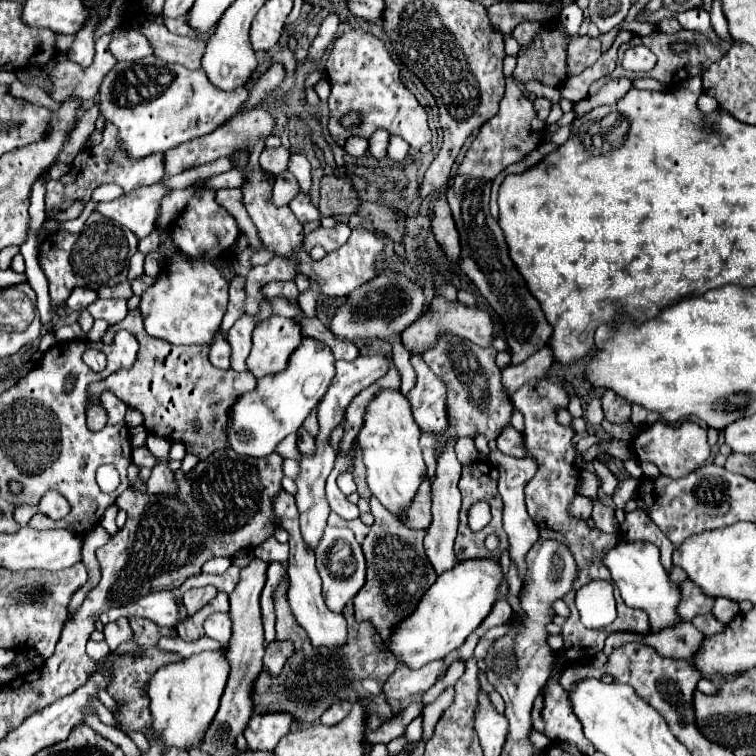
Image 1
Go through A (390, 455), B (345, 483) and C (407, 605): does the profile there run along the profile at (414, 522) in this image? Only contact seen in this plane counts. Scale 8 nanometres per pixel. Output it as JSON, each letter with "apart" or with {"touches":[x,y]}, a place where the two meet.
{"A":{"touches":[412,499]},"B":"apart","C":{"touches":[410,528]}}

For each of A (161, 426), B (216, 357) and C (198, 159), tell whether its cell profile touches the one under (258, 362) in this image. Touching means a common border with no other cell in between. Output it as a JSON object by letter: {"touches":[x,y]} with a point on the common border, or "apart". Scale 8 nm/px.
{"A":{"touches":[253,375]},"B":"apart","C":"apart"}

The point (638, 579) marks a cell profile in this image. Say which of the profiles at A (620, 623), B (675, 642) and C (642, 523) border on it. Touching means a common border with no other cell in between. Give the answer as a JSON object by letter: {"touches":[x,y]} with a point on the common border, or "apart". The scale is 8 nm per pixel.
{"A":{"touches":[637,608]},"B":{"touches":[665,628]},"C":{"touches":[652,544]}}

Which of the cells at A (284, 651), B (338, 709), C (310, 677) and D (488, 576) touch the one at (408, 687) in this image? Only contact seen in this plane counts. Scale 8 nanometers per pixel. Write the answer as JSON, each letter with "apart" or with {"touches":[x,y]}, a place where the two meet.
{"A":"apart","B":"apart","C":{"touches":[388,675]},"D":{"touches":[421,666]}}

